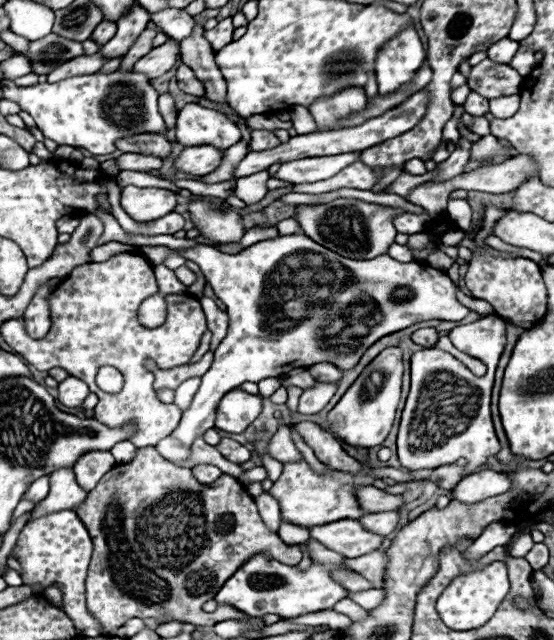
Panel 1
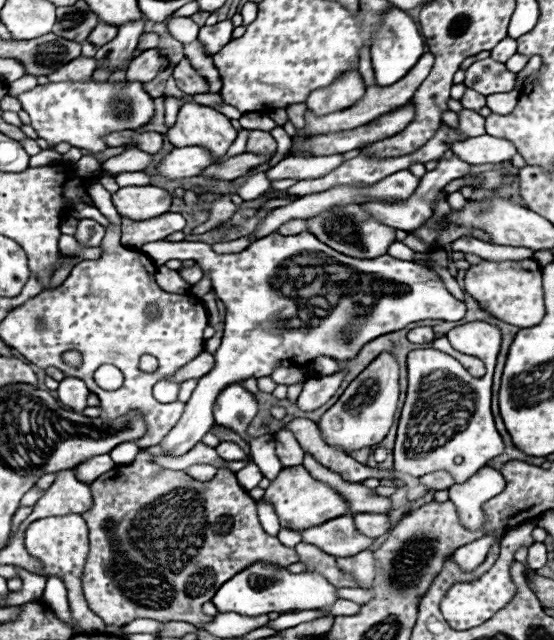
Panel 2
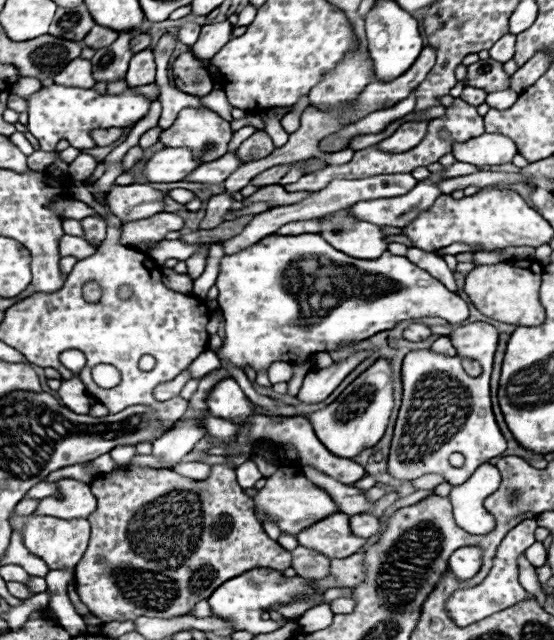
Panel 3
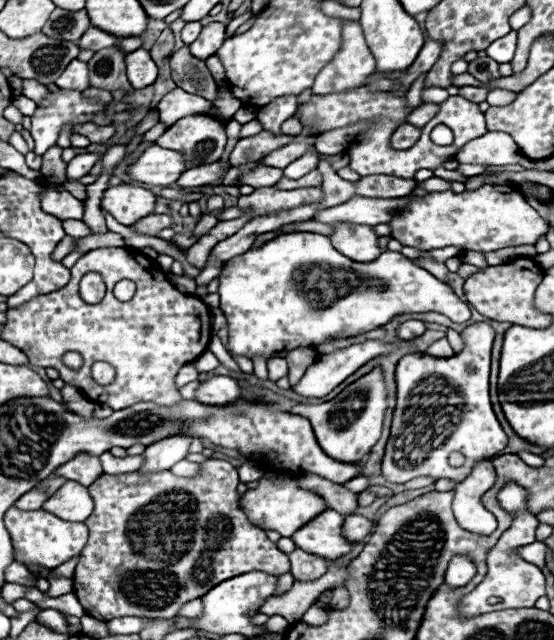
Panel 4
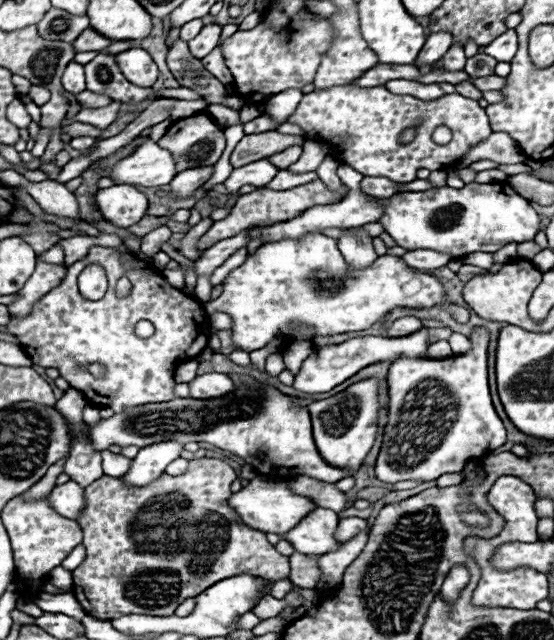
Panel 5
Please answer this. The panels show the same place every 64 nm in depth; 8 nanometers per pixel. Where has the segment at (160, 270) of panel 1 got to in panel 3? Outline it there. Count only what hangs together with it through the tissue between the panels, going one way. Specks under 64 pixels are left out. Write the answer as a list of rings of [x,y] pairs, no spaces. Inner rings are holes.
[[[164,268],[162,270],[162,280],[168,288],[182,292],[182,294],[192,294],[192,278],[188,274],[176,274],[174,270]]]

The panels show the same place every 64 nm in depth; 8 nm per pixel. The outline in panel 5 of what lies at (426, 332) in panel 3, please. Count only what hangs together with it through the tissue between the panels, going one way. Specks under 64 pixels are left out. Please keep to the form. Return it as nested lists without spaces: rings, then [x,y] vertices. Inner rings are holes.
[[[402,316],[402,318],[394,320],[390,324],[390,328],[386,328],[386,334],[388,336],[406,336],[406,334],[416,332],[418,328],[422,328],[422,320],[420,318],[416,318],[416,316]]]

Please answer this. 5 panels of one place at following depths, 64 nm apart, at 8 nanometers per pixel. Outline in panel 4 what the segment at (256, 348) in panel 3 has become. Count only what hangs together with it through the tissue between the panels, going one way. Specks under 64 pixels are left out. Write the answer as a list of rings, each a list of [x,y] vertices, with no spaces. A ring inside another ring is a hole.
[[[312,232],[278,236],[262,244],[260,248],[252,248],[242,256],[228,260],[220,276],[218,294],[220,310],[226,314],[230,326],[230,354],[242,354],[248,358],[264,354],[270,360],[286,356],[292,348],[298,346],[316,348],[330,338],[358,336],[384,326],[396,314],[438,312],[448,316],[456,324],[470,320],[468,304],[460,302],[458,296],[448,288],[448,284],[432,276],[428,270],[412,264],[400,252],[384,252],[368,264],[356,264],[344,258],[326,236]]]

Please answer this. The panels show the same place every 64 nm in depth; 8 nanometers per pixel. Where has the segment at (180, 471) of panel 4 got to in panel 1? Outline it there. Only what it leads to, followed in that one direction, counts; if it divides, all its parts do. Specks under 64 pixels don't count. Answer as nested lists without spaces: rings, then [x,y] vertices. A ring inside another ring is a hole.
[[[198,464],[198,466],[192,468],[192,474],[198,482],[214,482],[222,472],[216,466],[210,466],[210,464]]]

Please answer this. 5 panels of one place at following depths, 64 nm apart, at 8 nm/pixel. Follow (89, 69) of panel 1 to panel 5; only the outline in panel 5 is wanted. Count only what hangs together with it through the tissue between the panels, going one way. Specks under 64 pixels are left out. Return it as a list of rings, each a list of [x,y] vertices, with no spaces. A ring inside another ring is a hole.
[[[72,62],[66,66],[64,76],[62,76],[62,86],[70,92],[70,94],[80,94],[82,90],[86,90],[86,80],[84,80],[84,66],[78,62]]]

